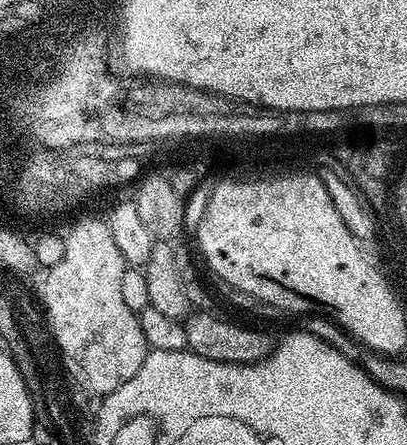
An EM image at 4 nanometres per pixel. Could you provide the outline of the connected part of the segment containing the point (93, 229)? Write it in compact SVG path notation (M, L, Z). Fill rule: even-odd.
M103 218L80 219L63 238L65 252L62 259L43 272L39 306L44 314L51 316L51 328L62 345L68 367L80 380L86 380L87 385L100 391L107 391L110 383L126 385L126 381L130 381L130 377L142 369L142 363L138 363L138 353L149 353L150 346L143 335L137 312L132 311L122 299L121 282L126 268L122 253L118 245L114 245L114 237L110 237L110 229Z

